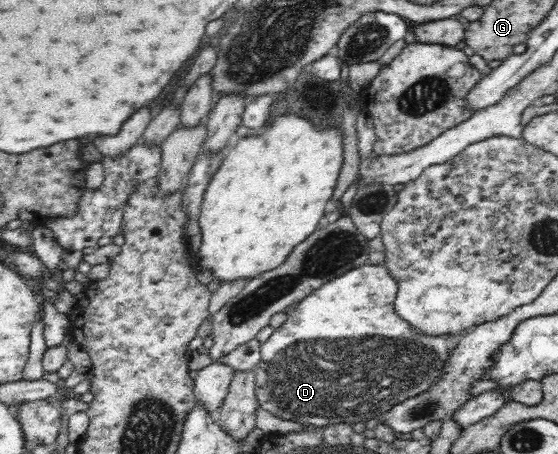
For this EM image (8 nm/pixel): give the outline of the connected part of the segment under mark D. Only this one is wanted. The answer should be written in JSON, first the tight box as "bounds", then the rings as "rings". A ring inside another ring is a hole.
{"bounds":[254,264,457,426],"rings":[[[365,264],[330,280],[302,299],[297,308],[288,313],[287,320],[274,329],[268,340],[261,343],[261,358],[254,368],[259,407],[275,416],[312,426],[341,422],[354,424],[377,418],[393,408],[394,404],[425,392],[441,376],[443,364],[450,352],[447,340],[455,344],[457,336],[430,337],[400,319],[393,311],[396,294],[397,281],[389,275],[384,264]],[[343,338],[357,342],[375,338],[375,342],[369,344],[377,346],[377,350],[367,350],[367,344],[343,344]]]}

